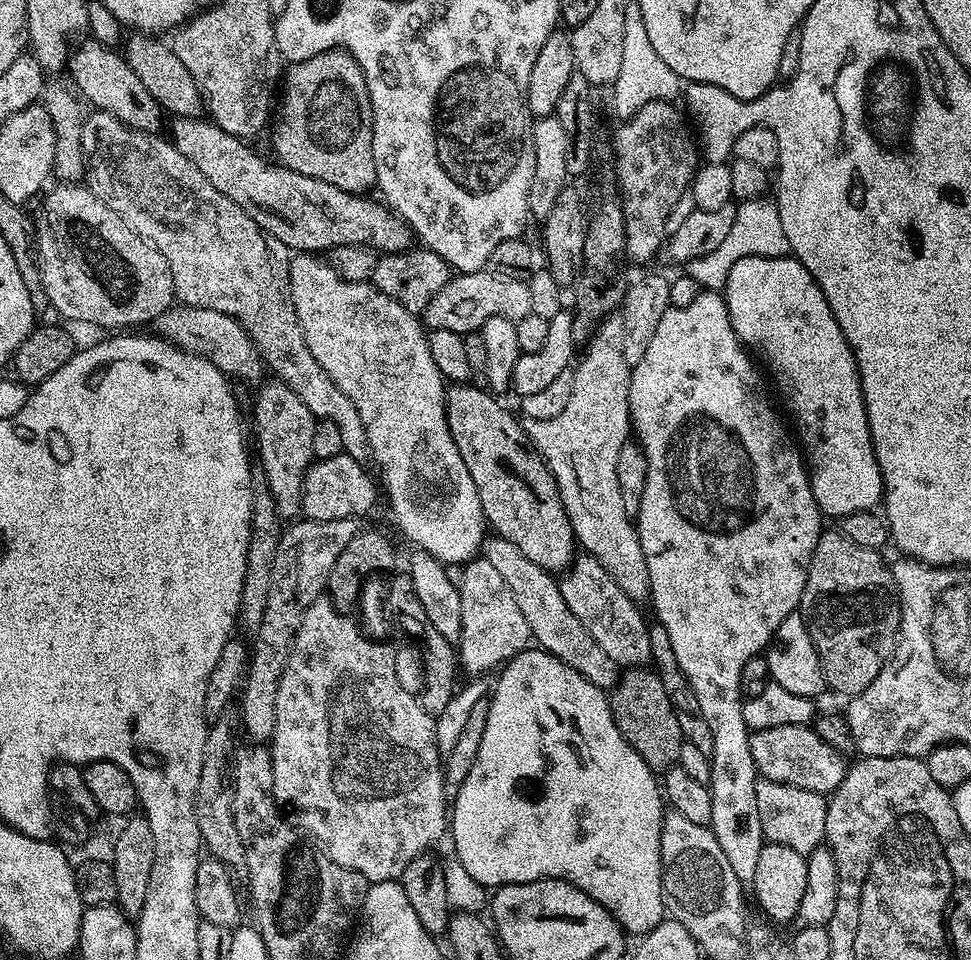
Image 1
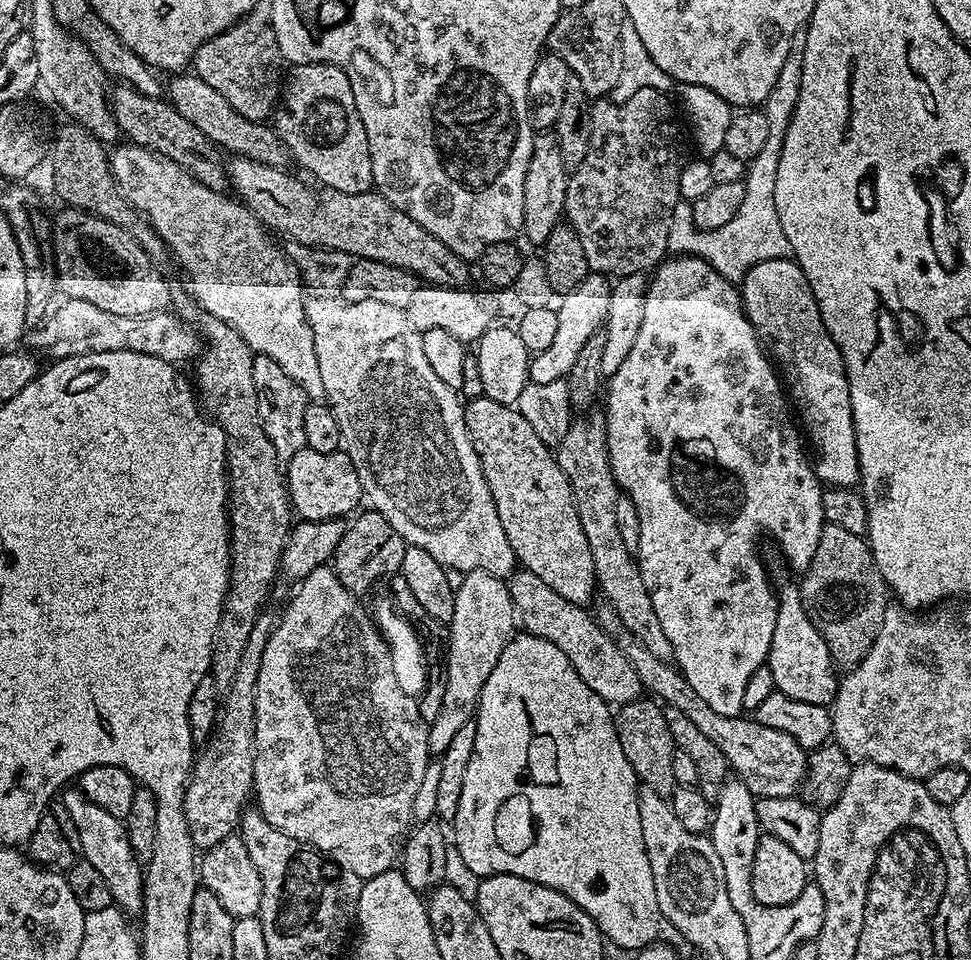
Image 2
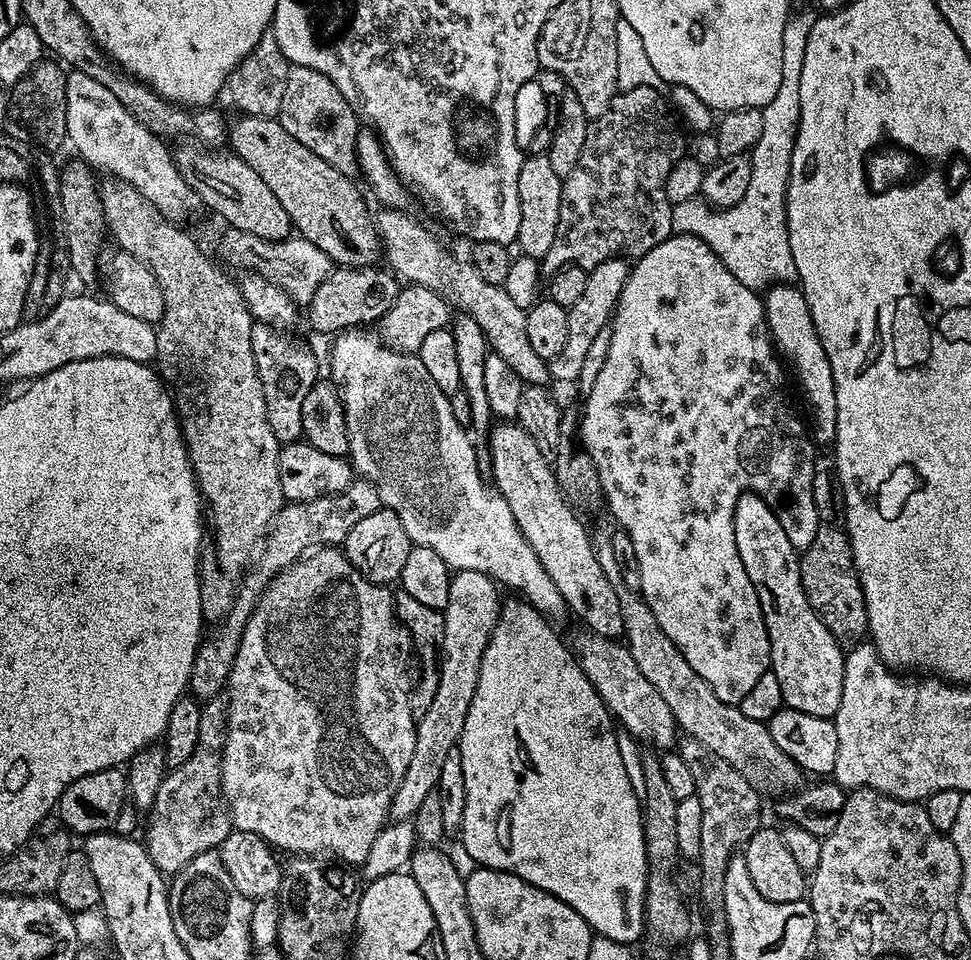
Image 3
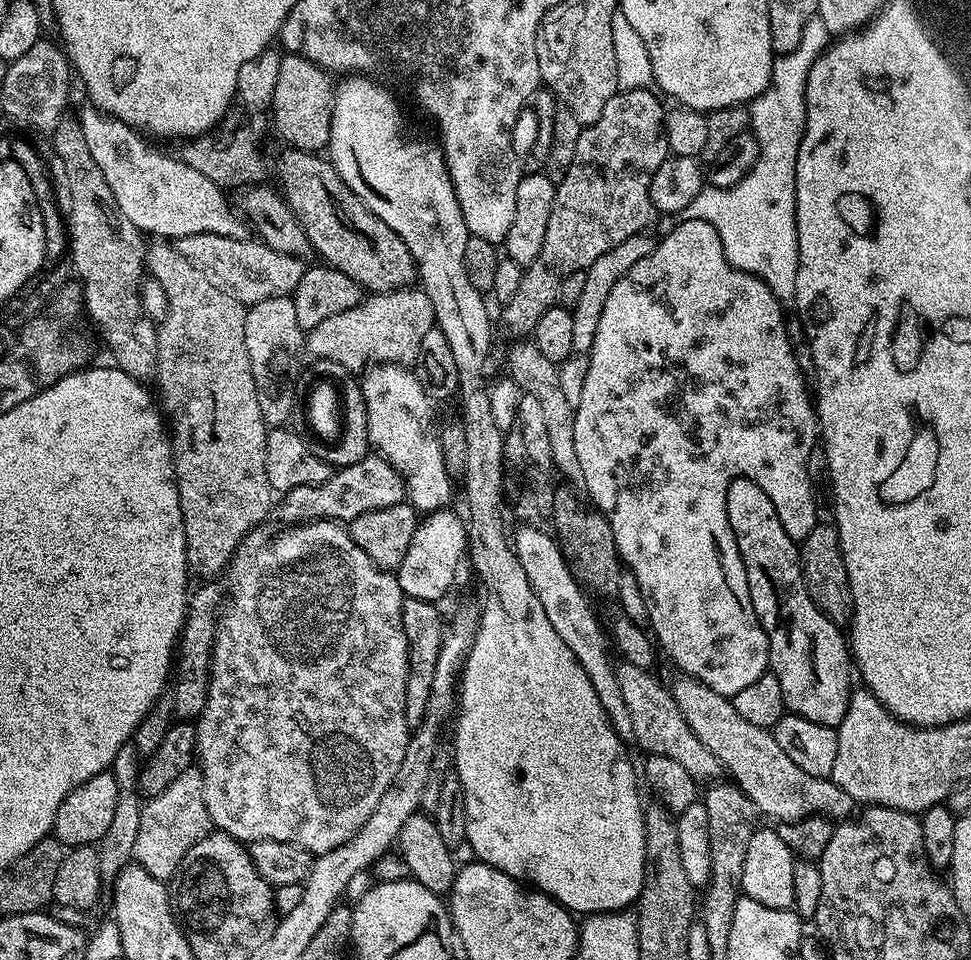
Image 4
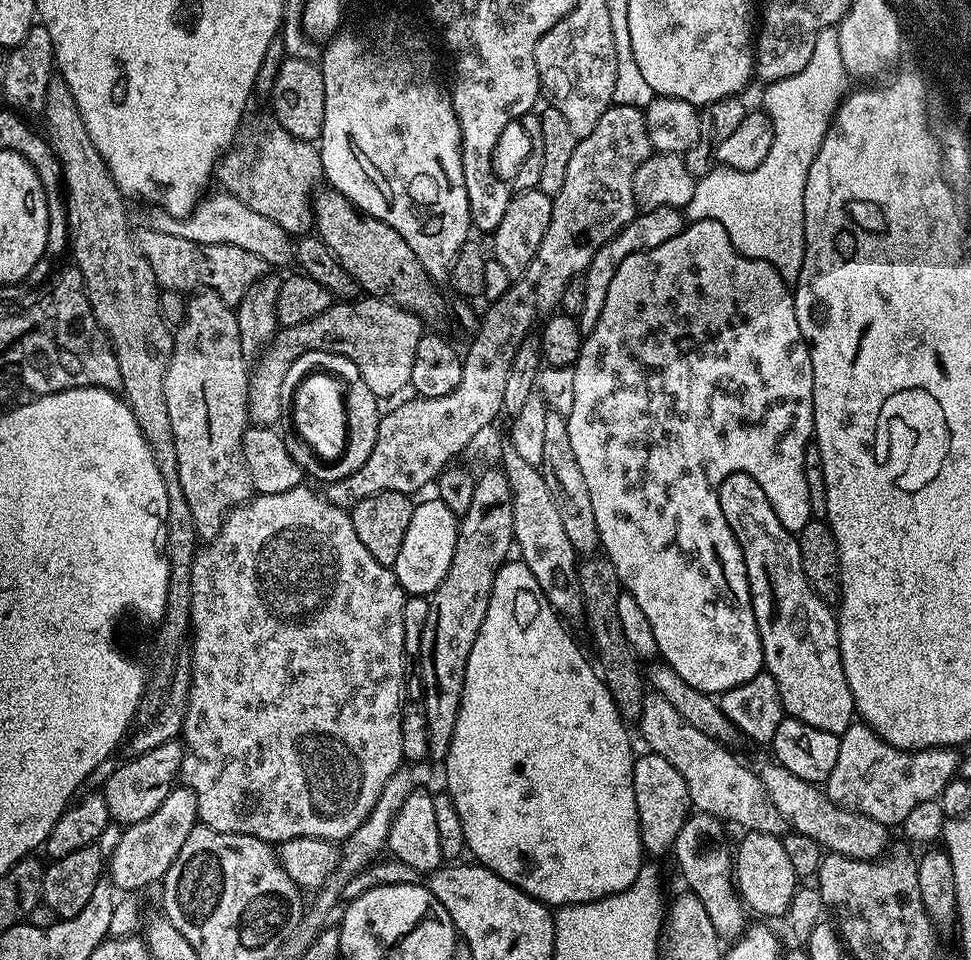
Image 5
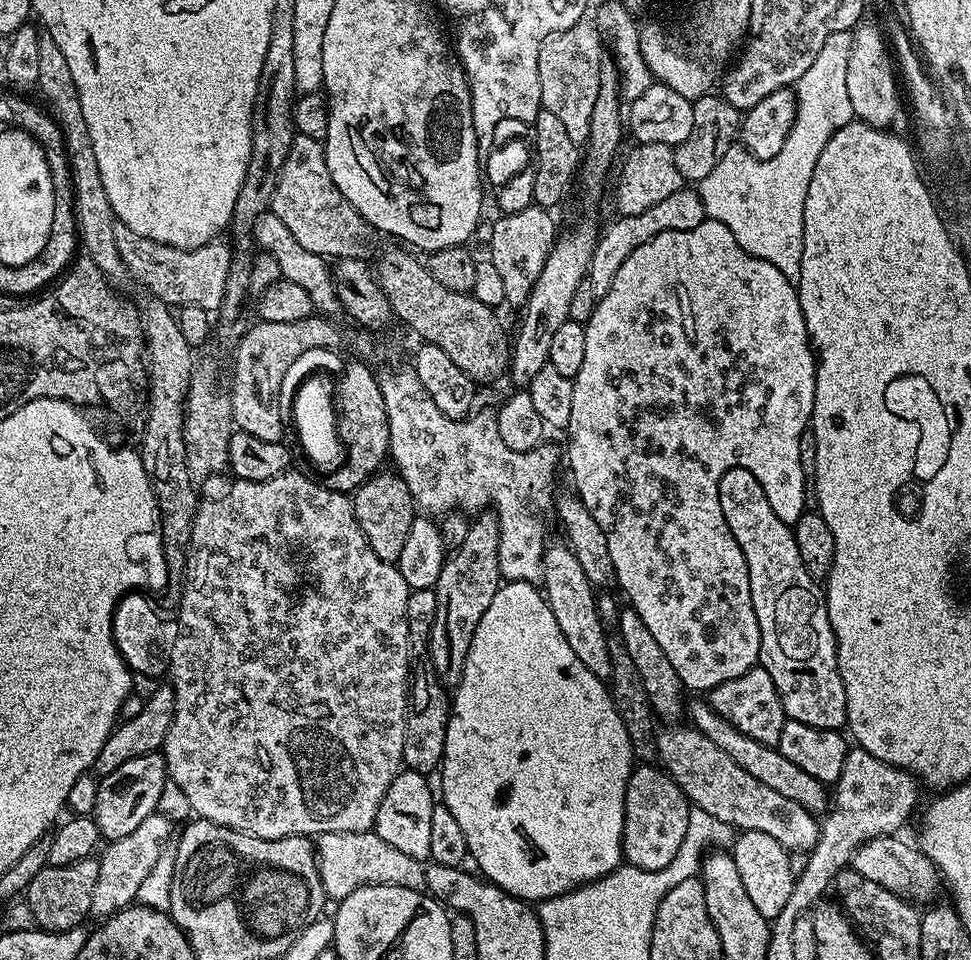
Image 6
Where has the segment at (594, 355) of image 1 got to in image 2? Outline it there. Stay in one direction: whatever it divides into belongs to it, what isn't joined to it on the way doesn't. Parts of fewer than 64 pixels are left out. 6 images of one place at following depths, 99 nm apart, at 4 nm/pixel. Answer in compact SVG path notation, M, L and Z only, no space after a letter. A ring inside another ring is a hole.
M600 414L594 415L585 415L570 425L566 438L562 438L554 455L572 487L572 497L576 500L578 518L582 522L582 534L586 534L586 543L590 545L590 555L594 558L599 591L608 595L608 600L616 611L615 619L626 629L627 635L646 646L646 650L650 650L654 658L668 662L673 659L670 638L666 638L662 622L658 622L654 602L650 602L646 582L642 582L637 557L626 550L622 533L618 530L614 514L618 489L616 479L612 477L612 468L608 465L604 418Z

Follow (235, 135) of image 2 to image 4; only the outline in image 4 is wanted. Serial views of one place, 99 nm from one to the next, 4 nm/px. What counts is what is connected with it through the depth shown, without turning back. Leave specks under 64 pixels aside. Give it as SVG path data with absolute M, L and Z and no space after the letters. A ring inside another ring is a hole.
M291 146L283 149L285 152L276 160L276 176L280 179L278 191L290 210L298 218L302 230L306 230L306 238L310 238L312 251L321 256L325 265L337 268L346 278L354 278L361 289L372 294L394 292L397 288L407 288L417 279L416 264L412 261L410 250L378 214L374 214L364 205L362 198L342 182L342 178L334 170L332 161L314 152L304 152Z

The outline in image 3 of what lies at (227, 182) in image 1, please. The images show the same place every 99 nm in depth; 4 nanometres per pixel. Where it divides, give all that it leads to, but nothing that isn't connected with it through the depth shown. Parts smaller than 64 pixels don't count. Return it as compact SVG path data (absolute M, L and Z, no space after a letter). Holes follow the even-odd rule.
M381 207L379 211L375 213L374 219L386 264L388 260L387 267L401 281L426 286L453 305L458 304L465 315L474 318L474 322L482 326L482 334L488 340L489 349L505 359L525 385L547 385L550 380L548 361L538 358L538 353L530 347L526 334L526 310L517 306L501 285L486 282L486 278L482 278L482 274L478 274L478 270L474 270L467 259L459 260L450 249L443 248L428 229L407 216L407 211L386 207Z

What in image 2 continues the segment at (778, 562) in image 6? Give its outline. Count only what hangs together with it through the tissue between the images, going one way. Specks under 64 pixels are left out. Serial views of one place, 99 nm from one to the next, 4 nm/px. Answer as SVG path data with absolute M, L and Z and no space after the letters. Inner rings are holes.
M795 579L784 580L778 584L774 638L770 642L766 666L770 674L774 674L776 691L790 698L798 698L798 702L828 706L836 699L838 669L830 658L830 650L826 650L826 642L822 642L822 634L818 634L814 622L806 618L806 610L800 597L800 585Z

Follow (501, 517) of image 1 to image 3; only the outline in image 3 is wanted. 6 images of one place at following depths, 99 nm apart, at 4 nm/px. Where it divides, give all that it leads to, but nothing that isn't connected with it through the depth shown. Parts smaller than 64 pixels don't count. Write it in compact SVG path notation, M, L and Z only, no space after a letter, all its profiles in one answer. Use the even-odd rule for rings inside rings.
M500 422L491 429L486 440L488 457L492 460L490 469L490 480L497 492L501 492L510 506L510 514L518 522L526 542L534 549L534 554L538 554L538 562L546 566L546 574L554 581L554 586L558 586L558 592L562 594L567 609L573 612L581 620L583 627L587 631L596 635L619 639L624 632L622 626L622 606L620 605L620 592L617 585L606 578L602 566L596 557L596 547L592 544L592 537L589 529L584 529L584 524L579 520L577 509L569 504L563 490L559 488L555 480L553 465L546 458L542 458L542 450L538 450L538 444L526 430L521 428L516 422Z

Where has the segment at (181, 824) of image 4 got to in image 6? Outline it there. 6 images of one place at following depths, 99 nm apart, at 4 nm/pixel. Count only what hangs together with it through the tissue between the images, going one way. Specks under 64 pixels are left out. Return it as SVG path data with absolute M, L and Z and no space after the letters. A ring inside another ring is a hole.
M154 814L146 818L146 822L140 823L131 834L126 834L126 838L118 838L103 845L98 856L100 865L98 882L94 885L93 917L107 918L129 907L136 900L142 882L150 876L150 870L157 865L159 856L169 847L173 839L172 828L173 821L161 814Z

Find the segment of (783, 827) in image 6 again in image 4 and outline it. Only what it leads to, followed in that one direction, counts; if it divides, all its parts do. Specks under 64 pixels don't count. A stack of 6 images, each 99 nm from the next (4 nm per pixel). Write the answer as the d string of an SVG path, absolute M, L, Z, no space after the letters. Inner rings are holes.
M619 663L616 667L618 686L621 687L622 698L630 710L630 722L634 725L634 738L639 747L645 748L648 756L665 756L674 758L697 782L712 782L721 775L722 766L702 742L698 742L698 734L686 726L686 718L682 718L682 710L678 710L678 702L674 702L671 691L653 673L646 668L633 664Z

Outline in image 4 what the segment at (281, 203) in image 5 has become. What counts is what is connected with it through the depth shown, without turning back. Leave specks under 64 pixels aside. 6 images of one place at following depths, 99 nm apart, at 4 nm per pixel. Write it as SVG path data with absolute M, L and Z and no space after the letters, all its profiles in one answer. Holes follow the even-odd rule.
M260 110L229 111L220 120L218 127L203 136L188 138L178 151L179 159L186 162L186 166L194 166L198 174L206 174L210 182L219 184L225 190L243 189L245 186L255 186L265 179L264 156L260 153L260 139L264 131L269 131L270 120Z

